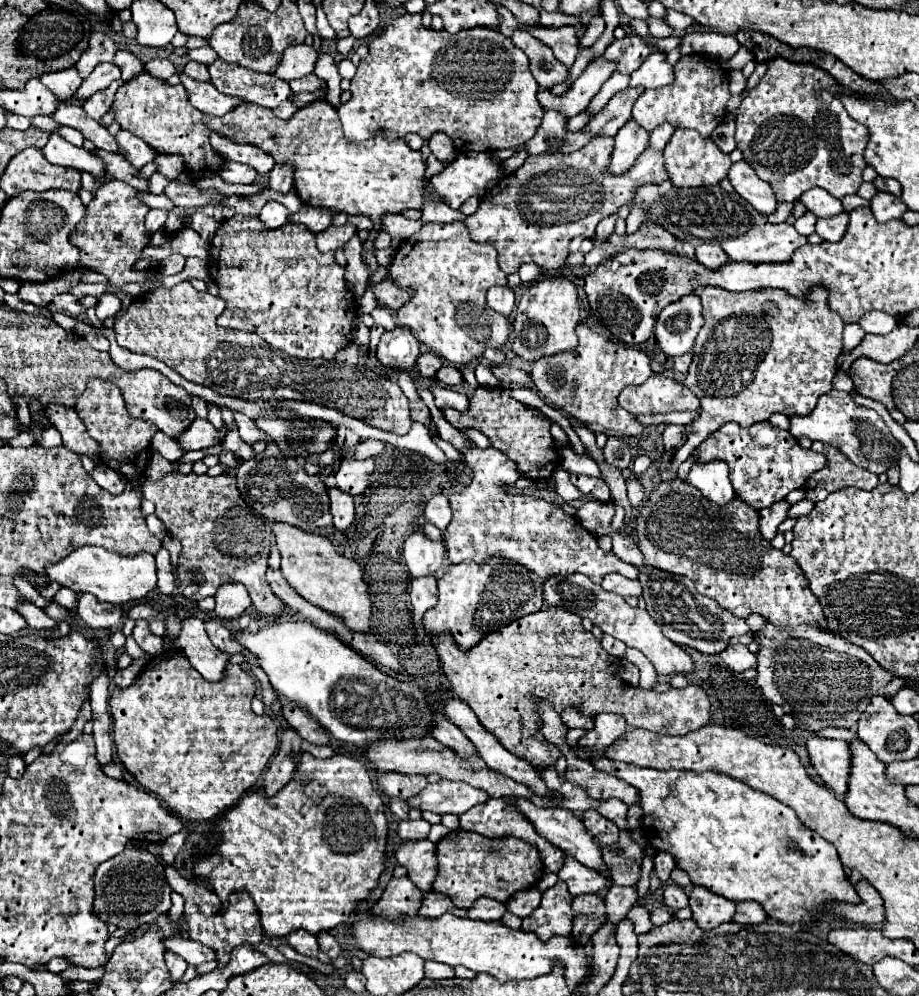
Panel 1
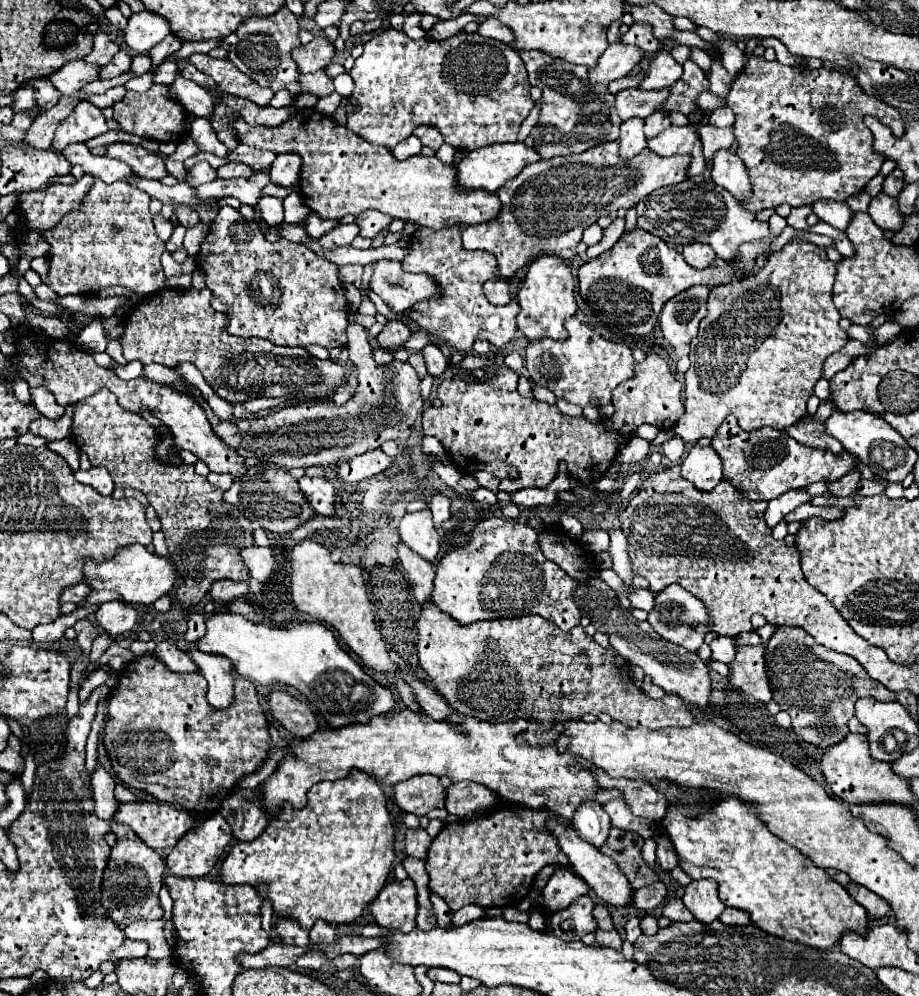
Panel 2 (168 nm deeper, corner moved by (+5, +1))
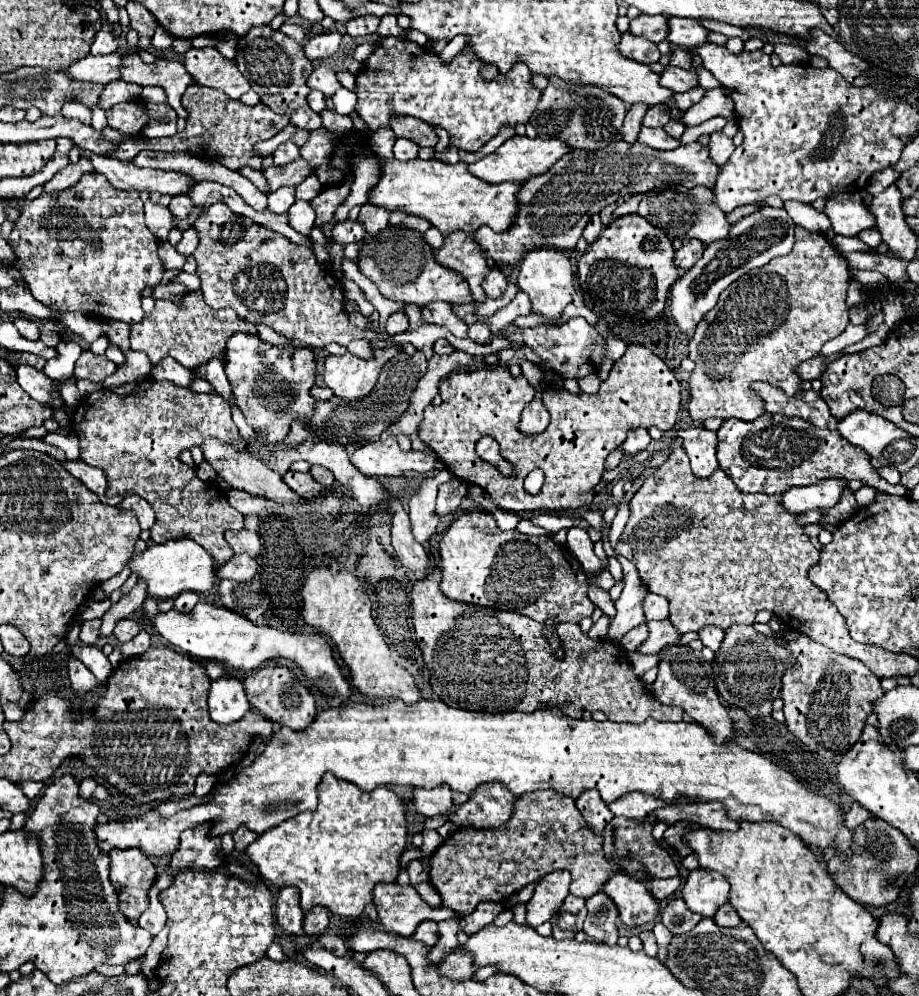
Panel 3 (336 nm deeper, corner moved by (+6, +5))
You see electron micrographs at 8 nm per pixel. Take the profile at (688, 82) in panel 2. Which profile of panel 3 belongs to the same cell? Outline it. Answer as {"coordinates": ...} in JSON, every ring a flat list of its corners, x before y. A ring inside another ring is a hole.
{"coordinates":[[677,47,677,49,673,51,671,65,675,65,675,67,683,67,683,69,691,71,691,69,693,69,693,65,691,65,691,53,685,51,685,49,679,49,679,47]]}

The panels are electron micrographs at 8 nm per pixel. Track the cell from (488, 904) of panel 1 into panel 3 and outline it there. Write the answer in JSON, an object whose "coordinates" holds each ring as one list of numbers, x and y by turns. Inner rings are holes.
{"coordinates":[[377,883,373,891,373,903,379,911,379,921,385,925,389,933,411,937,417,925,425,919,445,921,445,919,459,919,449,907,433,909,429,907,417,893,413,885,399,885,393,883]]}

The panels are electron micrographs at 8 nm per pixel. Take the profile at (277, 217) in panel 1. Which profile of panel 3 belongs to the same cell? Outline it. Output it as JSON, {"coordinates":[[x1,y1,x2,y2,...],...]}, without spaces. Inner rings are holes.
{"coordinates":[[287,187,287,189,277,189,277,191,269,193,269,195,267,195,267,199,269,199,269,209,271,209,273,213,277,213,277,215,285,213,285,211,293,205,293,201,295,201,293,191,295,191,293,187]]}

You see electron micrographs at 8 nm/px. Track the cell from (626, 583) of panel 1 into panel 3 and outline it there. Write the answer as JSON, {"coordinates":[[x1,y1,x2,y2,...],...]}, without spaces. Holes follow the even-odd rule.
{"coordinates":[[647,593,643,599,643,611,647,619,667,619,669,617,669,601,655,593]]}

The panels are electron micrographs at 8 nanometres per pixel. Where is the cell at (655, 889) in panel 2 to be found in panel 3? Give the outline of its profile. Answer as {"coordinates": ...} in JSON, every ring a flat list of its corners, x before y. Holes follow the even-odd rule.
{"coordinates":[[669,877,669,879,651,879,649,881,649,893,655,899,667,899,673,895,679,887,679,877]]}

